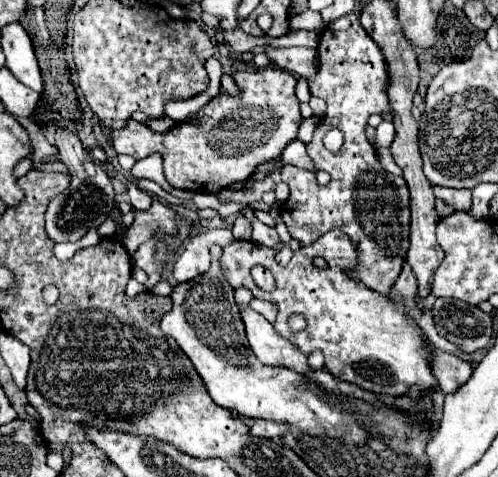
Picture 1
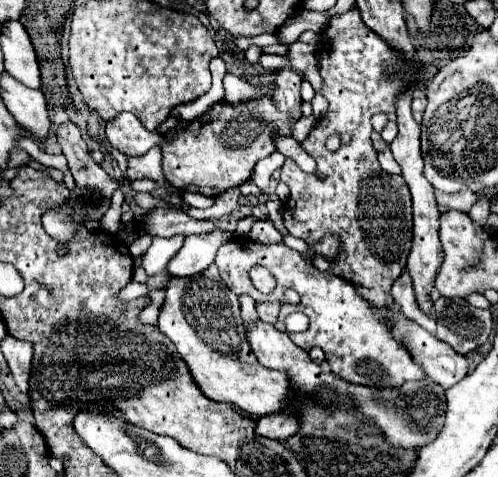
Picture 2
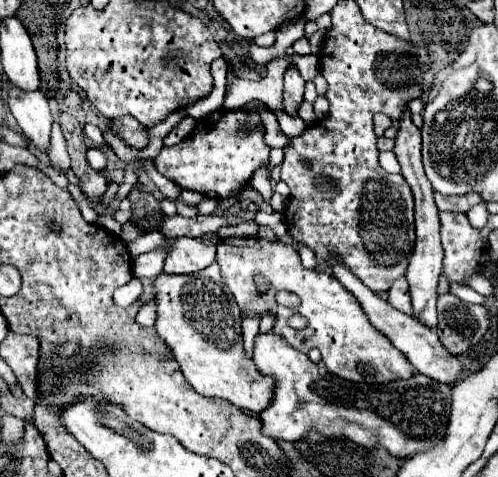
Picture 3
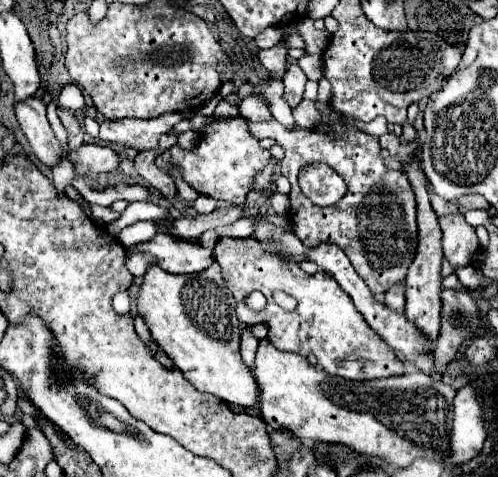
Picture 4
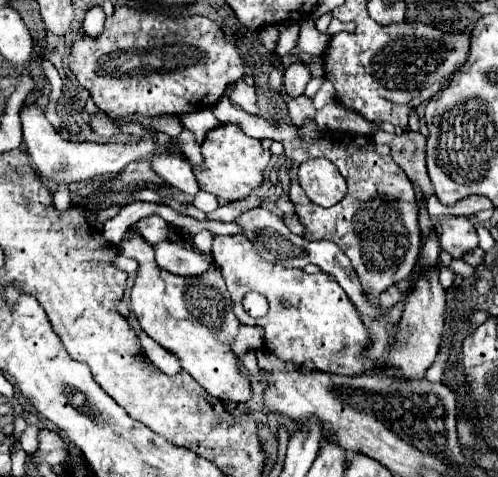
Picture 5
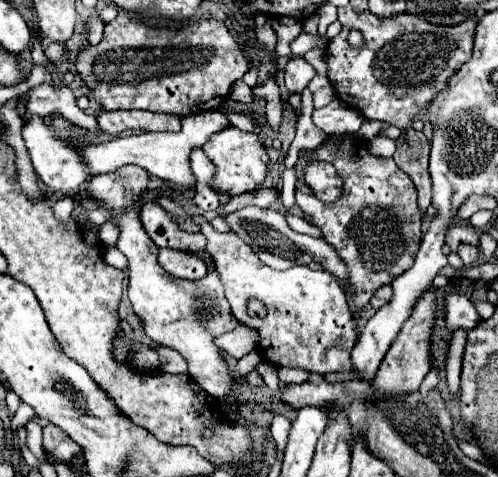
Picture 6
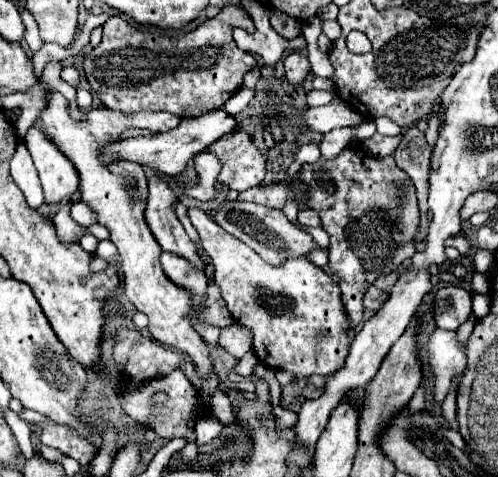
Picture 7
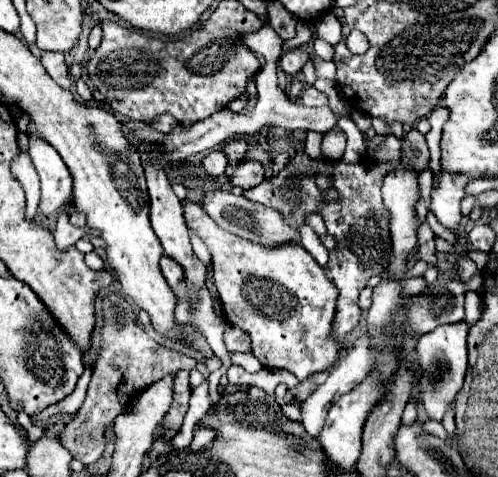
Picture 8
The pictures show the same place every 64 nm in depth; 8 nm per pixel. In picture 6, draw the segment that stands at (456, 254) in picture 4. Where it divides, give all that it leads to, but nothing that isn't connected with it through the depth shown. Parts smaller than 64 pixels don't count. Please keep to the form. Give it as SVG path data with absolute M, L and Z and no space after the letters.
M454 226L454 228L448 230L446 244L450 246L452 252L456 252L462 242L468 242L472 246L478 244L478 236L476 236L476 230L472 226Z

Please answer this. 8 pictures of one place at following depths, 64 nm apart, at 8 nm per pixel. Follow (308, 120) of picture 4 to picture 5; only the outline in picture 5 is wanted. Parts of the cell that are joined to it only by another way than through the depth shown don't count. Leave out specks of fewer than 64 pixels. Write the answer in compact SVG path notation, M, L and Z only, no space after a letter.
M284 96L286 104L288 104L288 110L290 110L290 118L294 122L294 126L300 126L306 118L312 118L314 120L314 106L312 106L312 100L306 98L306 96L298 96L298 98L290 98L290 96Z

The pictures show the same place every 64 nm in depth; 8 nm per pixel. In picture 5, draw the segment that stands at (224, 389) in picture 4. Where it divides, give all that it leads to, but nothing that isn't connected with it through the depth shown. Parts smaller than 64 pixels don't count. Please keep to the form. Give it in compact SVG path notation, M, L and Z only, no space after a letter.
M136 230L118 244L118 252L138 262L130 300L142 330L160 346L174 352L182 362L182 368L210 396L224 402L246 402L252 394L250 380L240 372L236 356L230 350L230 340L236 336L240 322L232 312L232 302L218 266L212 264L208 272L196 278L182 278L160 270L154 260L154 246Z

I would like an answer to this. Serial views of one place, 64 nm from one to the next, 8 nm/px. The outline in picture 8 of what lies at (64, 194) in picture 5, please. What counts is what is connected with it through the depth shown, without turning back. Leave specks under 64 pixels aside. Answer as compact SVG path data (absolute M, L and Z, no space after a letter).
M62 212L60 218L58 218L58 226L56 226L56 232L54 232L54 240L56 240L56 246L58 250L68 250L76 240L80 240L80 236L84 232L92 232L90 228L76 228L68 222L68 214Z

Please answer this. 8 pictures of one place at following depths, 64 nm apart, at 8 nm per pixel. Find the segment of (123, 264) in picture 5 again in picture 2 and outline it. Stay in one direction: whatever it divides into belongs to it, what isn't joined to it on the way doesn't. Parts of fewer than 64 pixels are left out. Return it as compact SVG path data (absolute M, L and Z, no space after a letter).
M182 235L172 238L154 237L152 246L142 256L142 262L140 262L140 266L146 270L146 274L154 276L154 274L162 272L172 256L181 248L184 238Z

